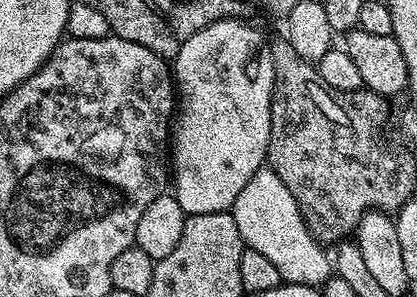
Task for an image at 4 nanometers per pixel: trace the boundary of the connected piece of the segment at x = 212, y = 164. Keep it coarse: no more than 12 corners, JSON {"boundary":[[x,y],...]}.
{"boundary":[[246,19],[172,59],[172,196],[233,210],[267,164],[274,64]]}

